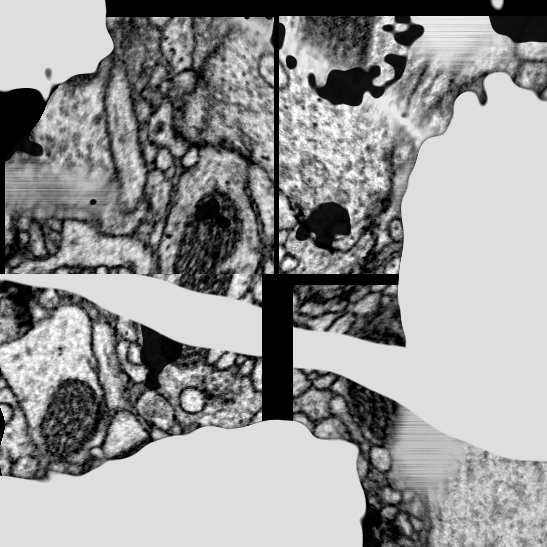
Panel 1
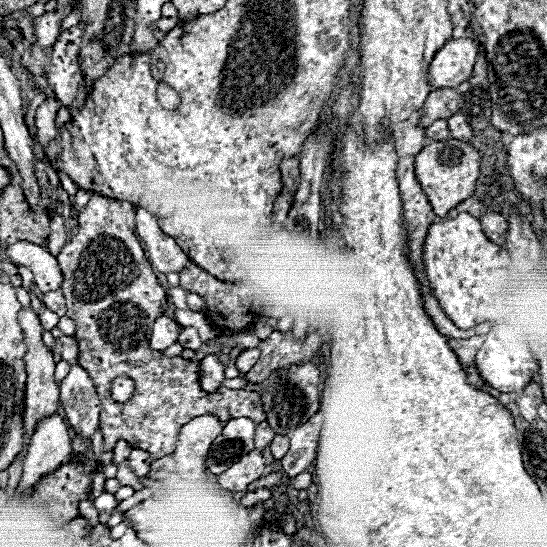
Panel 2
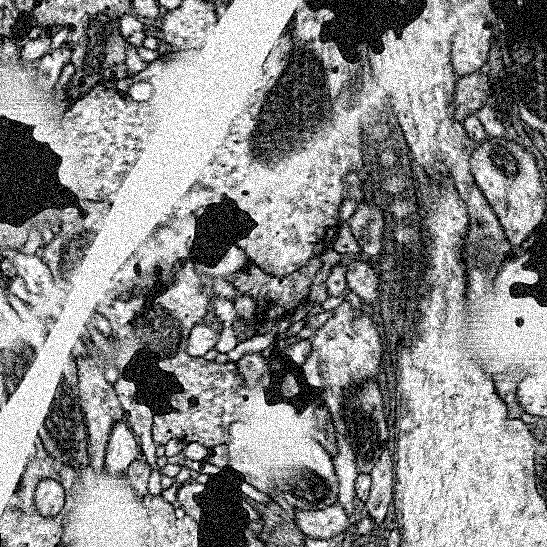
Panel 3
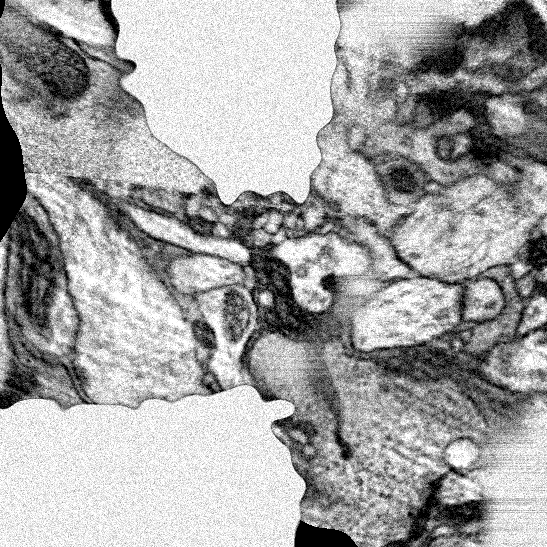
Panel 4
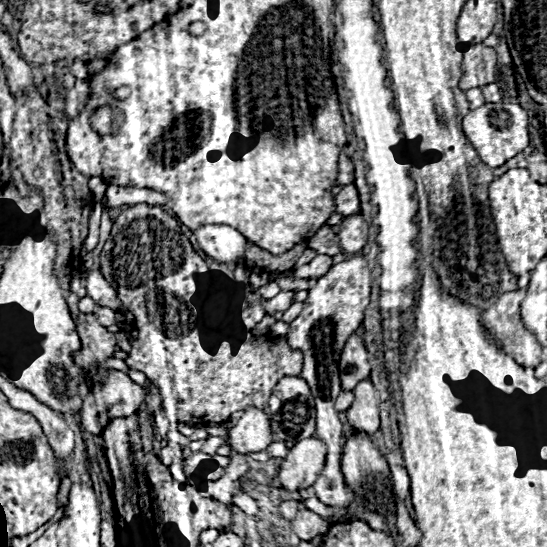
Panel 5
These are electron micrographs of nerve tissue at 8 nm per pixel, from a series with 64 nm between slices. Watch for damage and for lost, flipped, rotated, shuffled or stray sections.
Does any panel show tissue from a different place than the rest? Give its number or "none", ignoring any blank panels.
4

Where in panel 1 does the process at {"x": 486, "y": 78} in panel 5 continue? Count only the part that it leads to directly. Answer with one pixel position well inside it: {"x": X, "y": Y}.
{"x": 532, "y": 79}

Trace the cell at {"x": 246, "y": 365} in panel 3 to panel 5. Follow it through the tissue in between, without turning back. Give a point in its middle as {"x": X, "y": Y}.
{"x": 253, "y": 316}

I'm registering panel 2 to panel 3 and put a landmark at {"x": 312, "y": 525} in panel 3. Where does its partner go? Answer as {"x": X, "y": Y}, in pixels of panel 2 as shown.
{"x": 228, "y": 481}

